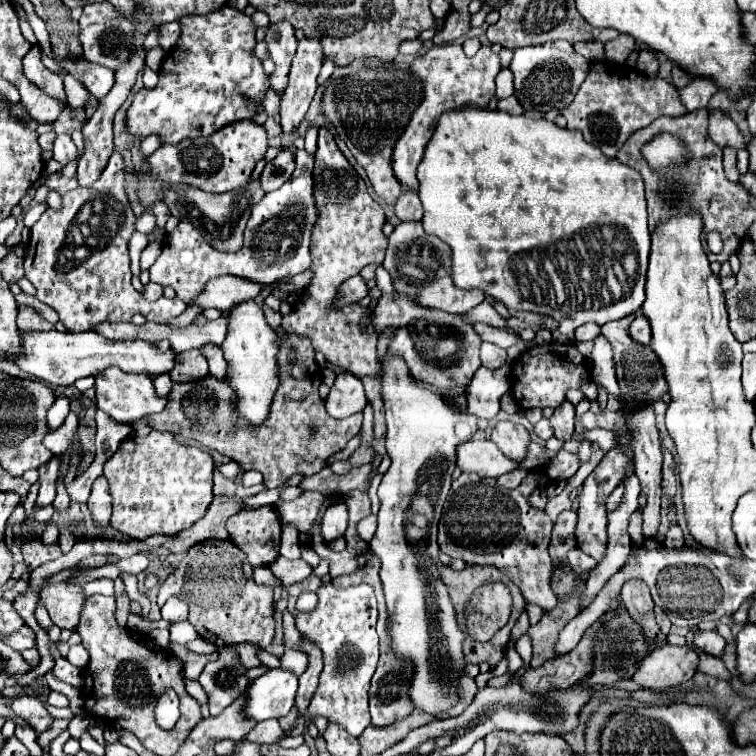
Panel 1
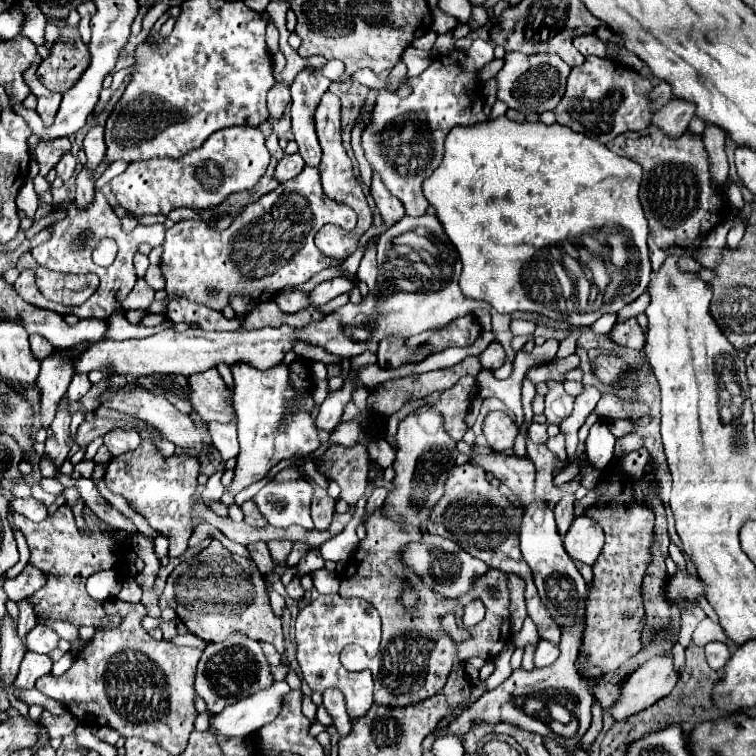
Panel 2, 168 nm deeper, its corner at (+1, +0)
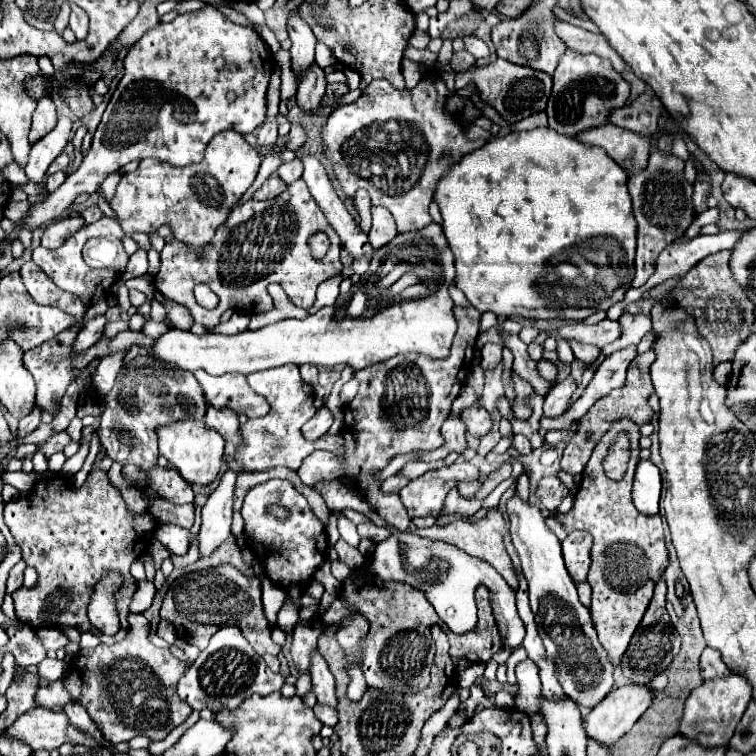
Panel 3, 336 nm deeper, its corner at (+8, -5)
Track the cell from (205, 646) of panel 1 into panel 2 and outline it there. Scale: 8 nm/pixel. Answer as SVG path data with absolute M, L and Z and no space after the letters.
M104 600L102 608L108 616L120 616L122 622L116 628L98 626L94 638L76 654L74 664L68 672L64 672L60 678L48 678L42 676L36 682L36 688L62 702L76 720L94 726L106 724L114 730L118 730L122 736L138 736L142 740L148 740L168 754L182 754L188 744L188 736L194 730L194 720L198 716L194 708L194 676L196 676L196 664L202 656L202 648L178 648L164 640L154 640L150 634L144 632L140 626L140 618L146 616L146 610L142 604L130 604L122 600Z

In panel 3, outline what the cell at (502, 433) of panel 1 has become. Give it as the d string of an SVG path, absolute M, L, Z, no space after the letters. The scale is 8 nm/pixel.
M473 403L471 407L465 407L461 411L461 419L463 419L467 431L475 437L483 437L493 425L489 411L485 407L481 407L479 403Z

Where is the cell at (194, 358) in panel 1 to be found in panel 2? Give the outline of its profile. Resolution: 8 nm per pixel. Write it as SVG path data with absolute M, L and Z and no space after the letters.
M214 366L210 370L192 374L188 378L188 386L190 386L190 402L204 422L210 420L226 422L226 418L234 416L234 410L230 406L230 392L226 390L224 380L220 378Z

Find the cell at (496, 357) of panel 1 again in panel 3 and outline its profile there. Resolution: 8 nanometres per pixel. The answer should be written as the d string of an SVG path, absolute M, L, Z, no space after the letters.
M485 343L481 349L481 367L495 369L501 363L501 343Z

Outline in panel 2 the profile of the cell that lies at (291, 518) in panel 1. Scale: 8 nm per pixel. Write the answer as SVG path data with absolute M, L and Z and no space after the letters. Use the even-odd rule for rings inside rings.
M294 480L286 484L268 482L252 500L258 504L260 512L272 526L288 528L298 524L306 530L312 530L310 518L310 502L312 502L312 486L304 480ZM272 500L282 500L282 508L276 508Z

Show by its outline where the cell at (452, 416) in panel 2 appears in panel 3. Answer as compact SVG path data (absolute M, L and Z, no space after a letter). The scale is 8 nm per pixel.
M455 305L453 313L457 319L457 333L447 359L399 359L399 355L395 355L393 359L375 363L355 373L359 379L359 391L345 407L345 425L341 431L345 451L341 455L331 451L311 453L297 471L305 485L313 487L319 479L349 479L349 483L363 493L365 501L381 519L399 531L407 531L411 519L407 511L403 511L397 493L381 491L383 481L379 473L397 453L433 451L443 445L441 425L449 415L453 399L467 381L481 321L481 313L473 305Z

